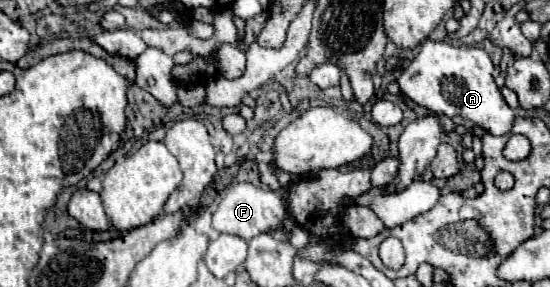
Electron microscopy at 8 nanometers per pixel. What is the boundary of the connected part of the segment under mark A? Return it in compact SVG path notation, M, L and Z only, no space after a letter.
M426 39L420 45L420 53L410 61L396 83L404 97L432 113L444 113L460 125L482 125L492 135L504 135L512 129L514 111L506 105L500 89L496 87L492 69L494 65L484 49L466 45L454 47L444 41Z

